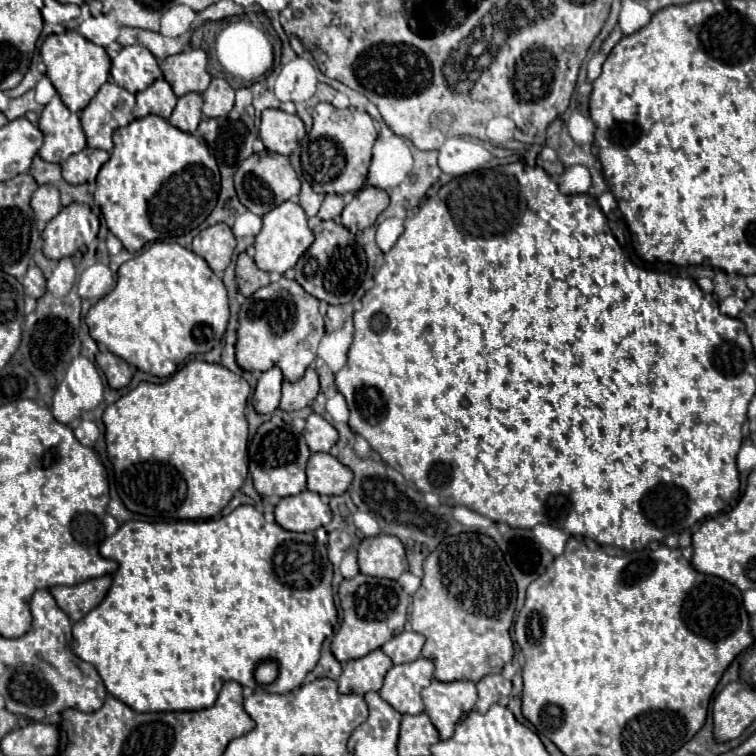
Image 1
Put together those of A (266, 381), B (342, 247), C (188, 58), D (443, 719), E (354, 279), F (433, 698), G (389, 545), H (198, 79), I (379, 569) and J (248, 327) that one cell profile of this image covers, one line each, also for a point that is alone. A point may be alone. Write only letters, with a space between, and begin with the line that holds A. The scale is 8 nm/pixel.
A
B E
C H
D F
G I
J

